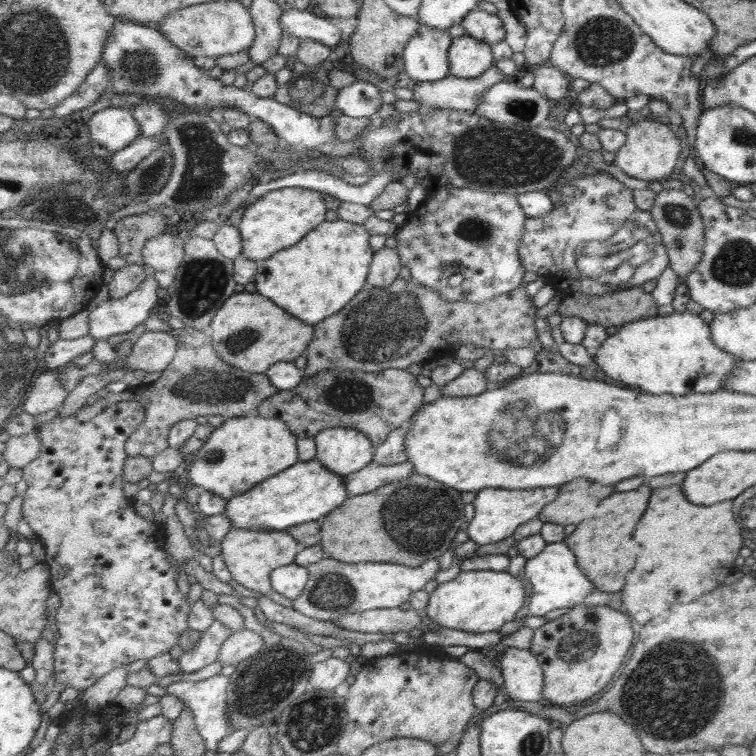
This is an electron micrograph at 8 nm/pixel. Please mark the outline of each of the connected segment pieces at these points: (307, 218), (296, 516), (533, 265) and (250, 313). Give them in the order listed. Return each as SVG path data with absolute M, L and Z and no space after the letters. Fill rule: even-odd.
M287 187L273 190L250 205L241 220L239 229L244 240L244 257L255 261L265 261L278 252L299 244L326 222L328 206L323 192L305 187Z
M317 458L311 461L301 460L294 467L281 472L278 476L274 476L258 484L251 491L229 500L226 514L232 519L235 524L234 527L260 532L287 531L290 527L326 518L330 515L330 512L342 507L350 497L345 477L329 469L327 465L320 462Z
M606 173L596 174L595 176L586 176L584 178L574 178L573 180L564 181L559 188L561 200L564 202L560 211L541 216L540 218L531 217L527 222L526 238L524 238L523 247L520 248L520 256L527 265L530 272L542 272L542 268L547 268L548 272L544 272L544 277L548 283L556 288L558 293L569 294L574 289L580 292L586 292L588 296L600 296L605 292L609 292L614 285L627 285L630 287L640 287L645 282L657 279L666 267L669 266L669 256L666 248L663 246L662 236L651 217L649 211L640 210L634 202L633 190L627 188L623 183L618 182L612 175Z
M236 293L226 301L213 320L210 331L216 347L216 352L236 368L264 374L271 370L274 364L288 361L295 362L305 355L316 338L316 327L300 320L286 308L262 293Z

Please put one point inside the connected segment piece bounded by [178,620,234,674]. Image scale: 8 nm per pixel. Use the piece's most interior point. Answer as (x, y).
(207, 650)

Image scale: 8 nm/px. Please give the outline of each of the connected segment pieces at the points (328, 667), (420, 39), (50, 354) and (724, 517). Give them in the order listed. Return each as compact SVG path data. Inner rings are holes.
M331 656L324 662L316 663L310 678L310 683L316 689L336 690L340 684L344 684L350 676L350 664L342 658Z
M422 24L420 32L408 43L405 51L406 70L415 81L430 82L444 80L451 75L451 46L454 39L448 30Z
M92 334L74 340L60 338L54 345L50 346L45 353L46 365L53 372L60 366L67 366L86 352L92 352L96 348L96 337Z
M681 484L663 486L662 488L655 488L652 490L650 495L650 504L648 504L648 510L646 510L646 514L640 518L640 522L636 524L634 536L631 538L631 545L633 545L632 552L640 552L640 554L636 556L636 564L633 562L631 565L629 565L630 572L628 572L628 584L621 593L621 608L625 612L628 612L631 620L638 622L638 626L646 624L650 619L660 615L662 612L666 611L668 607L674 605L675 603L687 604L688 602L692 602L692 600L696 600L696 598L700 598L700 596L702 596L702 594L706 594L708 590L714 590L718 584L722 584L722 580L734 572L734 560L738 558L738 552L740 552L740 549L743 547L744 538L742 537L740 531L744 526L738 519L737 514L733 512L732 505L732 500L723 500L722 502L708 506L694 504L685 497Z

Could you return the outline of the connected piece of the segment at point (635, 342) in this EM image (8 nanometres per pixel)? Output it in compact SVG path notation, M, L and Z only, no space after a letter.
M688 310L682 313L676 311L668 316L657 315L651 319L624 323L618 327L618 331L614 335L608 336L599 350L593 354L593 359L598 368L613 383L655 395L678 396L725 390L724 384L732 376L733 368L742 362L733 354L720 350L713 343L709 324L704 322L700 315L693 314Z

